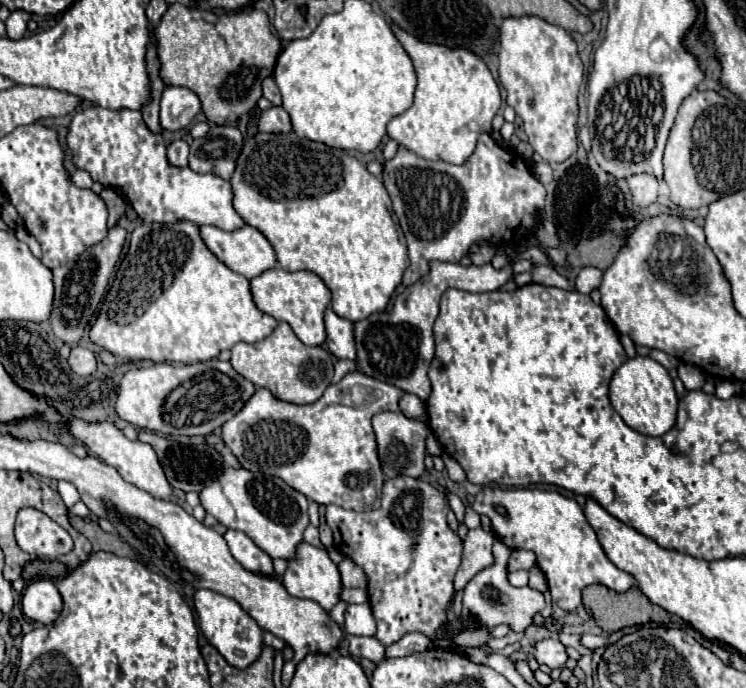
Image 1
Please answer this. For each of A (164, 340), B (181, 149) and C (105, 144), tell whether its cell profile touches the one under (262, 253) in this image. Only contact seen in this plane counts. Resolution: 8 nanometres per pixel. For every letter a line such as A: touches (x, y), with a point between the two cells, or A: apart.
A: touches (220, 259)
B: apart
C: touches (222, 229)

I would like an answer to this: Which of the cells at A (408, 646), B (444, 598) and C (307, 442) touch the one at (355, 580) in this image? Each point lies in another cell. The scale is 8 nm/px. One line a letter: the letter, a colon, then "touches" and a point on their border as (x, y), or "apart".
A: apart
B: touches (360, 567)
C: apart

